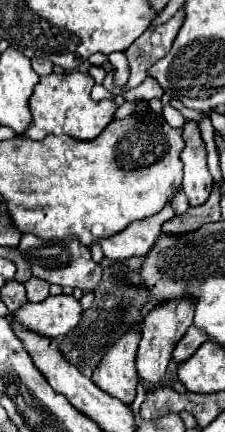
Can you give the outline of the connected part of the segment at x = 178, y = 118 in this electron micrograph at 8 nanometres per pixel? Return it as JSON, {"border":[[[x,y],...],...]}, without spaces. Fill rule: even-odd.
{"border":[[[165,106],[165,108],[163,108],[163,118],[165,118],[167,124],[173,126],[173,128],[179,128],[179,124],[185,122],[185,118],[181,116],[181,112],[177,112],[173,106]]]}

